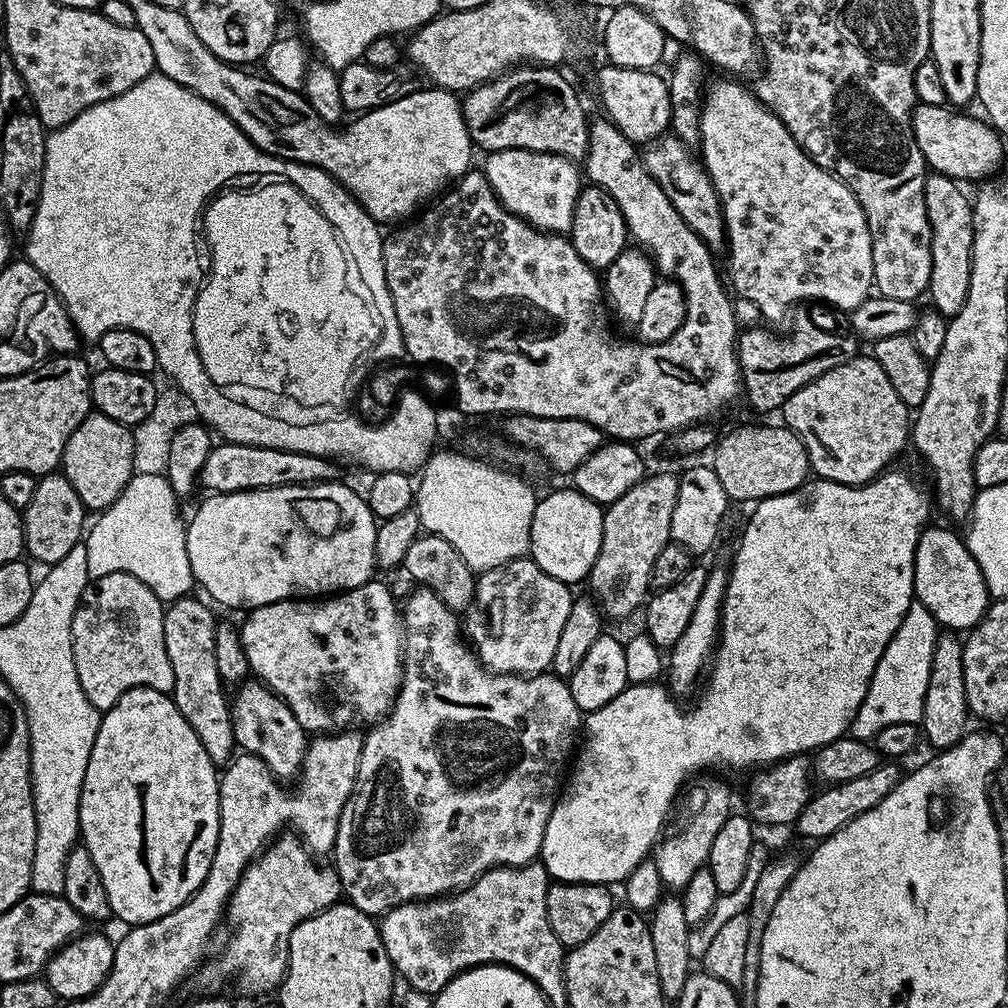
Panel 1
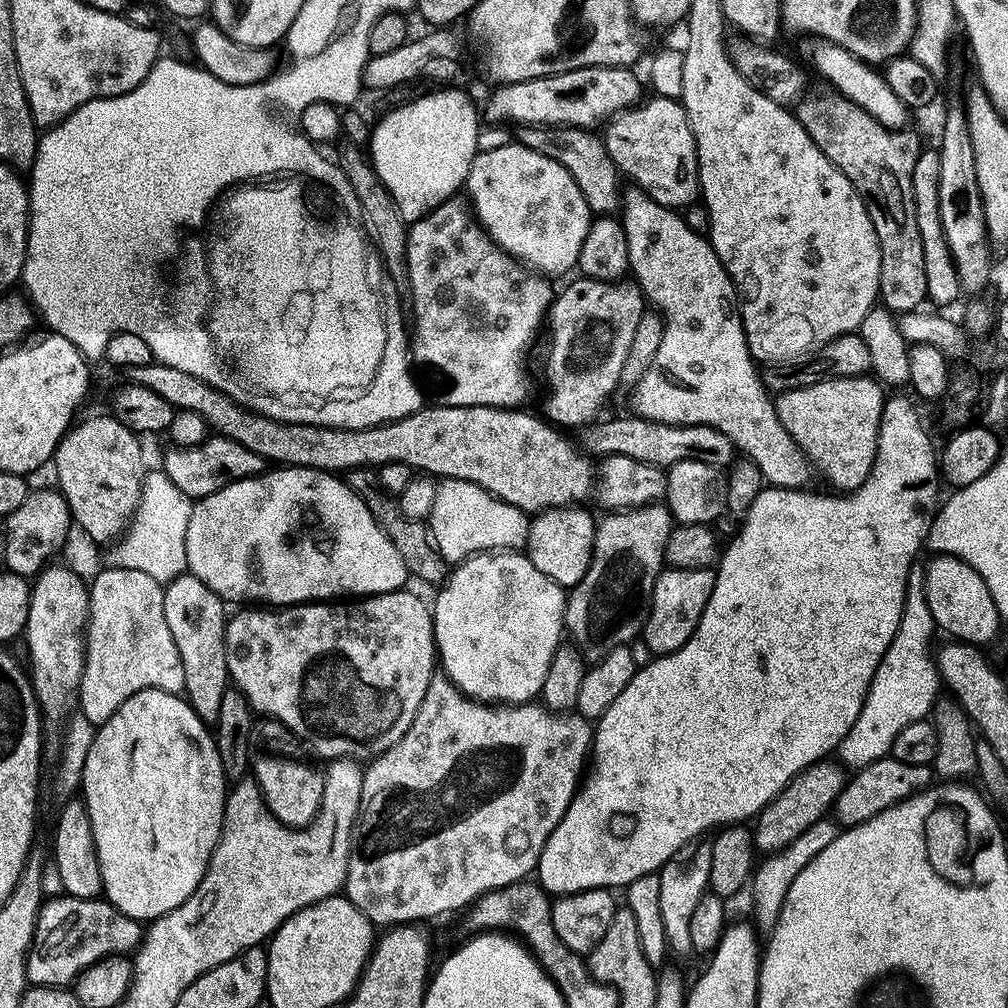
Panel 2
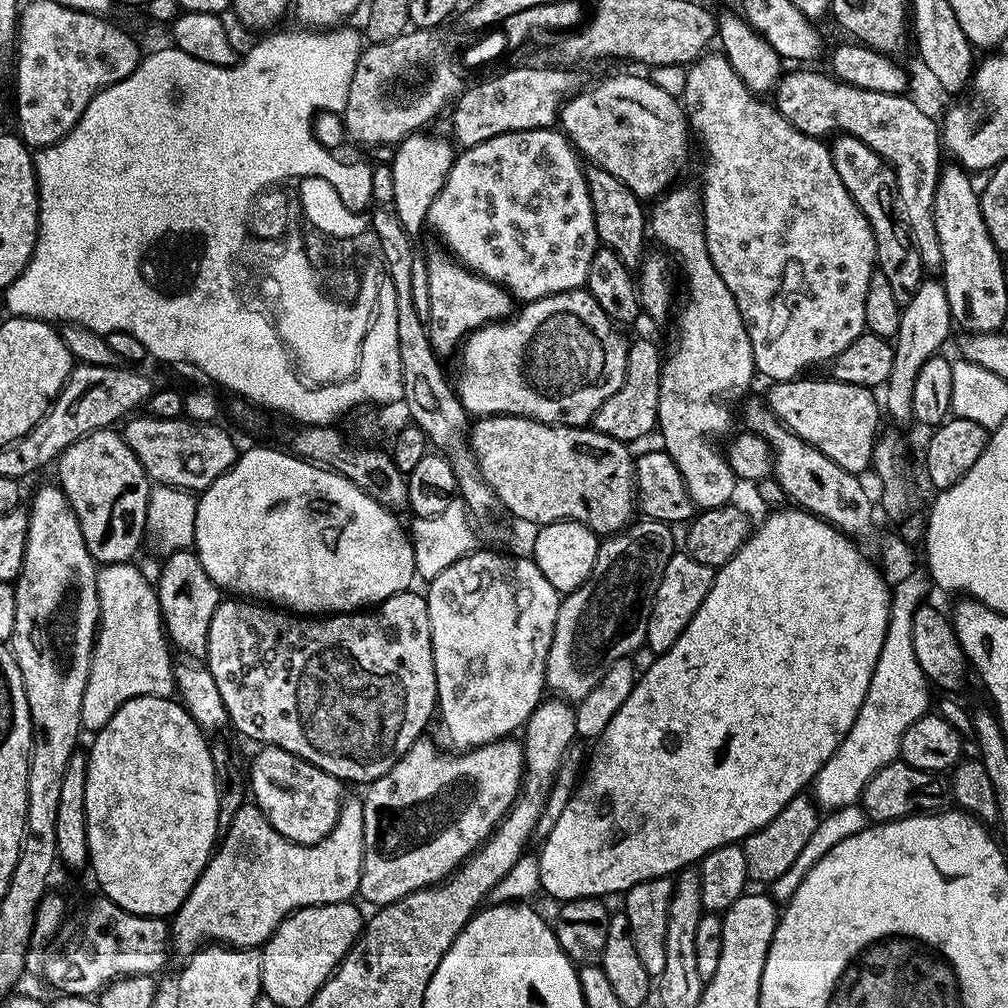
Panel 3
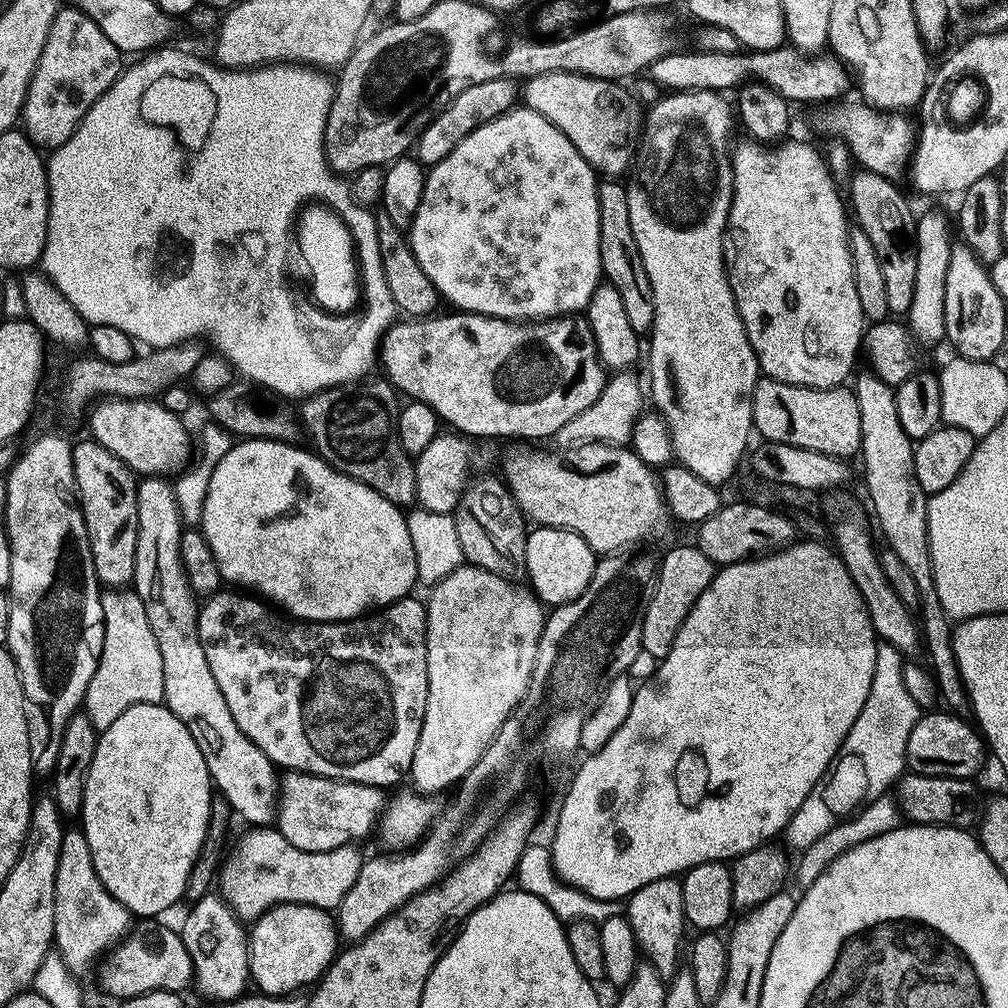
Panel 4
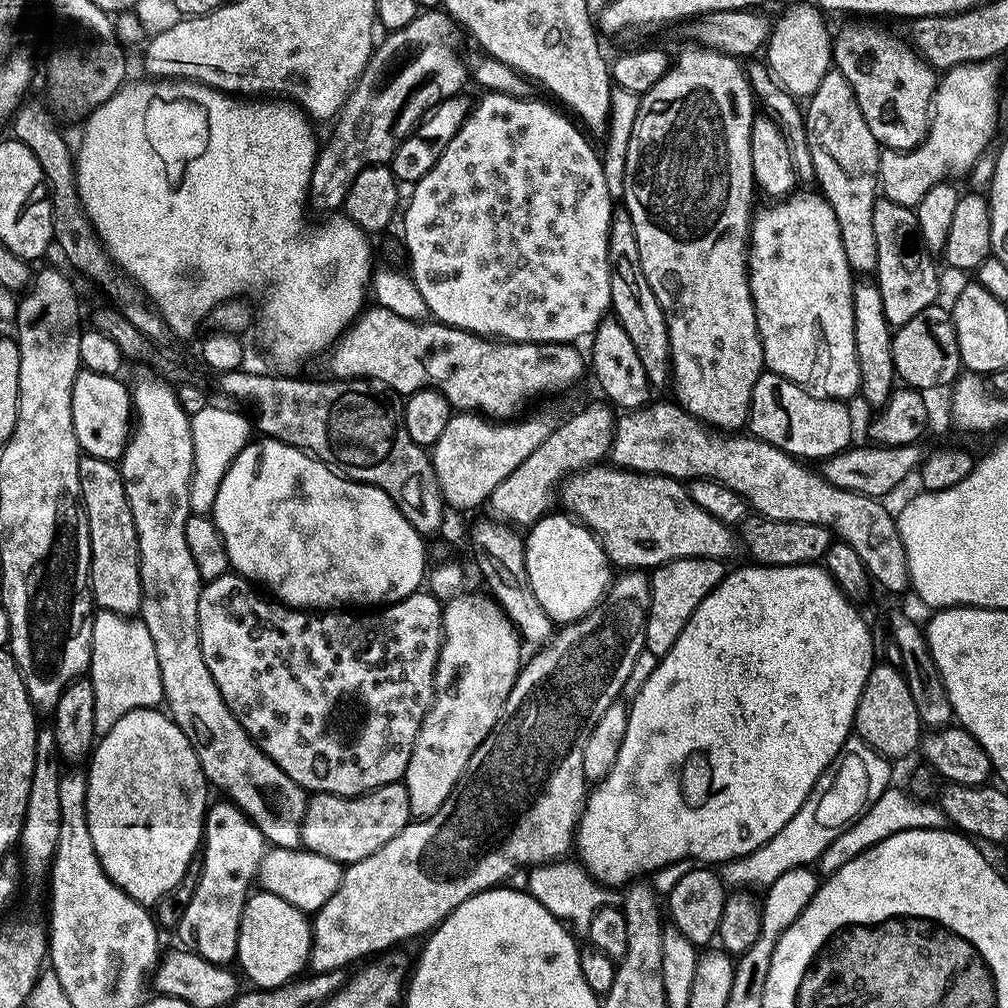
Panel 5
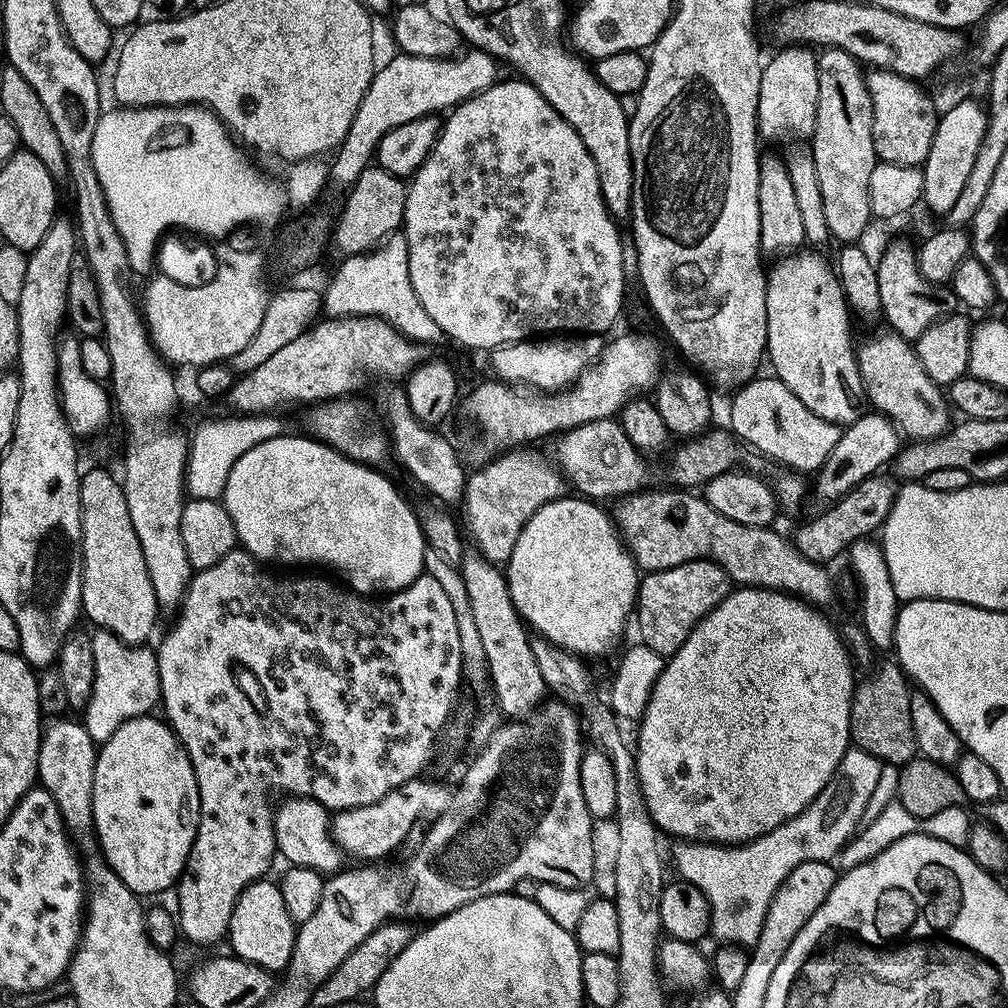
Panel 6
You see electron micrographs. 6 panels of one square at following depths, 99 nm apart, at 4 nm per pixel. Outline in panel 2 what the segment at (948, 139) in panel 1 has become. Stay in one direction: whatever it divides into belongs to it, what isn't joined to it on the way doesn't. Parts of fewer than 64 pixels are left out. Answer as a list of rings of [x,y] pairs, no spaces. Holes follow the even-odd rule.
[[[815,39],[815,43],[810,48],[810,58],[816,71],[829,83],[840,95],[853,101],[862,110],[866,110],[884,128],[892,131],[901,131],[907,127],[907,120],[910,120],[909,107],[896,96],[894,90],[890,88],[881,71],[873,65],[858,59],[850,54],[844,47],[828,40]]]

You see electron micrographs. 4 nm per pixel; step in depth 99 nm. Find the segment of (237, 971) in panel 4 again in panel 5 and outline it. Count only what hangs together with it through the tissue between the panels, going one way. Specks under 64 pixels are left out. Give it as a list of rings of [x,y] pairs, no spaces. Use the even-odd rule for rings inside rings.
[[[220,798],[220,801],[209,807],[204,818],[204,835],[202,837],[201,876],[198,878],[197,889],[190,899],[190,904],[182,914],[178,927],[180,933],[179,943],[187,946],[191,951],[197,952],[206,962],[211,964],[231,965],[236,960],[238,950],[238,930],[244,904],[250,895],[250,889],[257,879],[260,871],[260,863],[266,851],[264,836],[254,826],[254,822],[248,820],[248,815],[233,804],[227,798]]]

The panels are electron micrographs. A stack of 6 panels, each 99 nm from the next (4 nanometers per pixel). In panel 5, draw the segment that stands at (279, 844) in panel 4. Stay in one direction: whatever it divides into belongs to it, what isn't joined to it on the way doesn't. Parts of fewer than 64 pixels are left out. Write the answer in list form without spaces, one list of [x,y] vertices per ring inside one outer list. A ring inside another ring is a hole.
[[[300,846],[296,848],[269,847],[260,863],[258,884],[263,891],[273,892],[286,898],[290,906],[302,910],[305,914],[315,914],[328,901],[330,894],[338,890],[343,877],[342,864],[323,857],[322,854],[309,852]]]

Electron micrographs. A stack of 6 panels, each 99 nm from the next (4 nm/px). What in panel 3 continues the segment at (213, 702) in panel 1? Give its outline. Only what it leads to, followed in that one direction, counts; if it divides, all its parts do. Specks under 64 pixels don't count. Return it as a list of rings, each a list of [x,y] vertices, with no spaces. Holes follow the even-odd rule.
[[[195,551],[172,552],[160,572],[160,581],[155,581],[156,596],[160,600],[162,625],[171,645],[184,650],[194,658],[203,659],[206,655],[208,627],[210,618],[214,618],[214,610],[220,605],[222,590],[202,570],[200,560]]]

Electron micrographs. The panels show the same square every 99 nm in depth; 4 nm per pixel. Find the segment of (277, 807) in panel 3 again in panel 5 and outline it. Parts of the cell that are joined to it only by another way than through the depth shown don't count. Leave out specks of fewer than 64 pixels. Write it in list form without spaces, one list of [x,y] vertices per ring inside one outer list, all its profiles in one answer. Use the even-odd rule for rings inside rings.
[[[402,782],[375,788],[374,791],[364,792],[361,796],[333,798],[328,794],[320,794],[307,801],[306,814],[301,826],[301,845],[309,852],[322,854],[332,861],[349,865],[362,858],[370,858],[374,850],[382,850],[382,846],[386,846],[386,842],[398,835],[412,819],[410,794]]]

